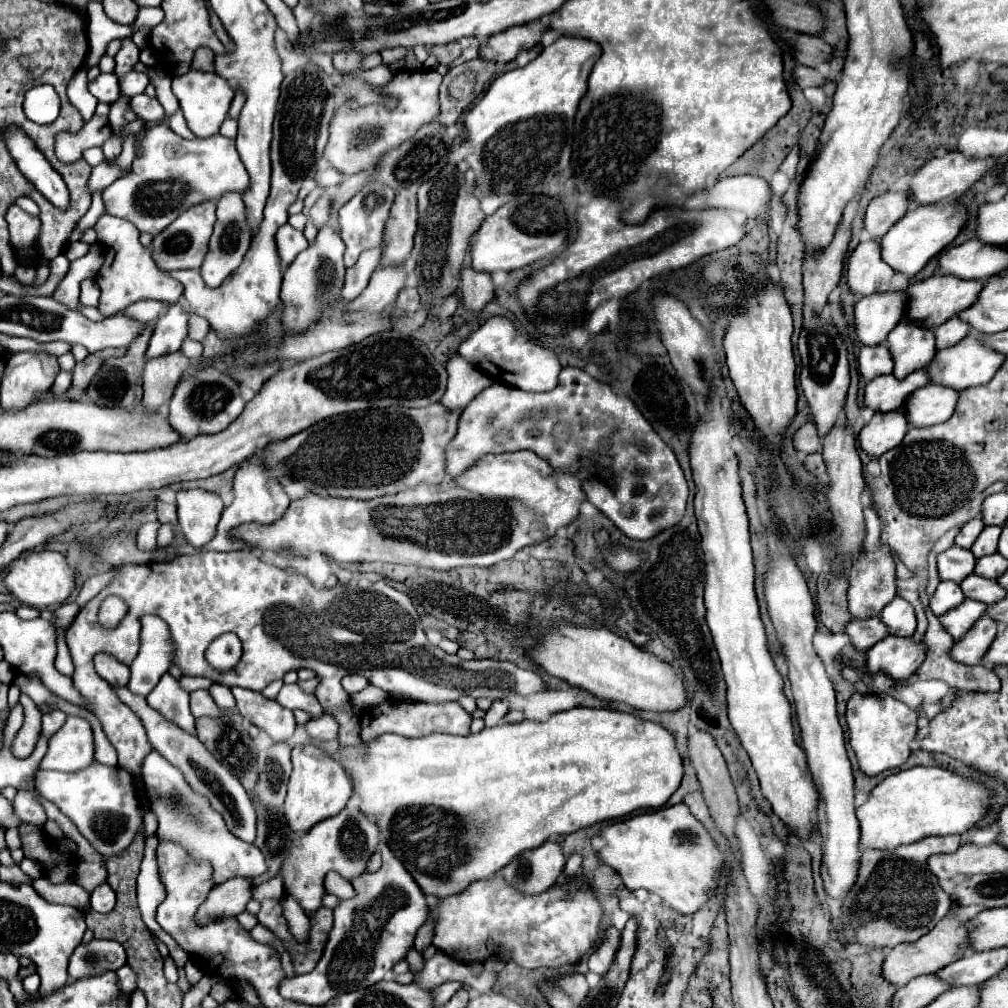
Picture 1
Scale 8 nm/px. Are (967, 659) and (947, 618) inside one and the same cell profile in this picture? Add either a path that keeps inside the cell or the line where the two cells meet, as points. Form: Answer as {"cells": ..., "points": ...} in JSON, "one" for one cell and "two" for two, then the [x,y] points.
{"cells":"two","points":[[953,642],[960,641],[974,626],[974,623],[986,614]]}

